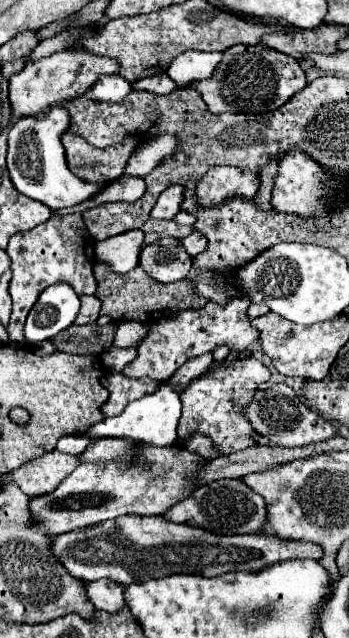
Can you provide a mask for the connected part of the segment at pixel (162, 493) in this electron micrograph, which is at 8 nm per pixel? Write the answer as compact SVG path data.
M141 445L139 449L139 459L145 461L145 467L139 465L81 465L77 467L69 477L61 481L57 489L45 495L37 495L29 499L29 513L33 515L33 523L41 525L43 533L49 533L49 537L73 531L73 529L83 529L89 525L103 523L107 519L115 519L119 515L163 515L171 505L177 501L185 499L193 491L193 481L195 481L195 471L199 471L207 461L187 453L185 449L179 447L153 447L153 445Z

